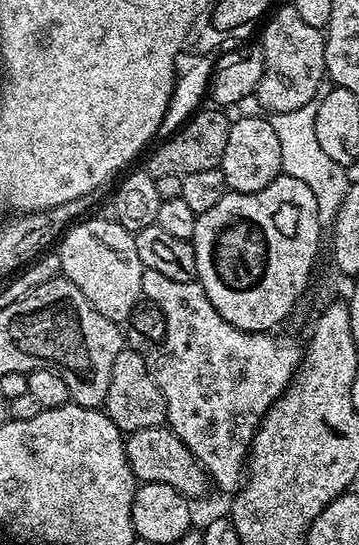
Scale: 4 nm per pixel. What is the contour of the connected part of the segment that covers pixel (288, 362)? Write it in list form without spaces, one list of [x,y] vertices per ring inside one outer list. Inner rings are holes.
[[[144,270],[141,277],[142,298],[152,299],[159,306],[167,328],[163,331],[163,344],[151,363],[151,372],[165,397],[166,426],[193,453],[203,466],[210,482],[223,491],[238,492],[245,479],[245,464],[251,442],[257,433],[263,414],[283,396],[295,370],[299,367],[301,347],[279,333],[242,331],[237,329],[209,301],[199,282],[172,281],[156,271]]]

